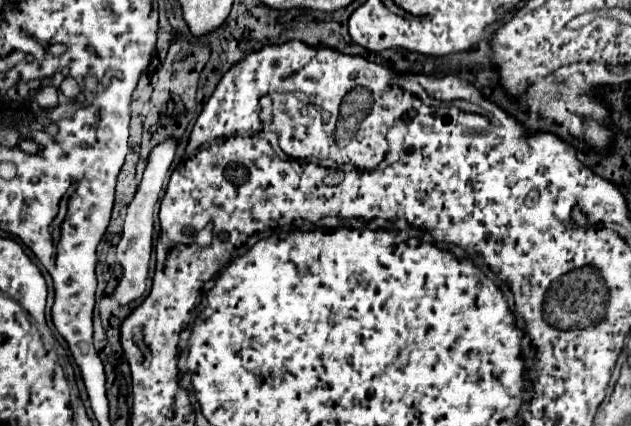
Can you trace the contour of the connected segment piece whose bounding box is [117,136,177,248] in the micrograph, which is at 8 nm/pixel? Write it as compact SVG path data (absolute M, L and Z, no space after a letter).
M167 136L163 142L159 142L157 146L151 148L143 178L141 178L141 184L137 186L137 192L135 192L133 200L129 202L129 206L127 206L127 214L133 214L133 216L125 218L127 228L121 234L121 242L117 244L117 248L151 248L151 242L153 242L153 208L159 202L159 192L163 188L169 166L173 162L175 146L177 146L177 140L173 136Z

